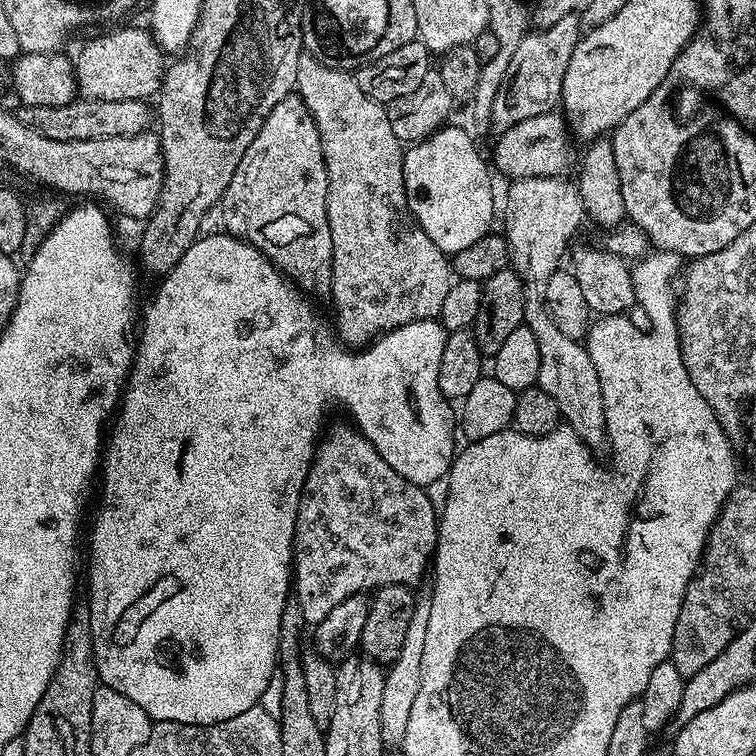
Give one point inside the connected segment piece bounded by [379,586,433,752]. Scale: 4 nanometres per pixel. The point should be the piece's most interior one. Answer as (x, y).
(402, 680)

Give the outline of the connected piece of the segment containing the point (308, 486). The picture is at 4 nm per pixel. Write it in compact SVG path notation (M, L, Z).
M351 423L336 424L332 429L329 427L323 433L322 439L316 445L316 457L312 459L312 465L308 471L308 477L304 483L304 493L300 496L300 509L296 515L296 539L294 541L294 598L302 606L302 618L305 625L315 626L321 624L338 606L338 602L346 602L354 594L363 592L371 593L381 584L407 584L416 586L421 583L424 571L429 571L430 561L436 551L436 537L438 535L438 508L432 505L432 500L427 496L425 489L419 484L410 482L403 471L394 469L382 454L378 454L375 448L360 429Z

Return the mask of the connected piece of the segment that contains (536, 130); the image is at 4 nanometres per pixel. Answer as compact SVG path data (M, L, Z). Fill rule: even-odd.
M559 111L538 114L538 118L526 118L518 126L499 133L495 137L496 149L492 156L496 159L496 168L502 175L512 180L532 178L534 176L560 176L572 164L572 144L574 137L568 127L568 121Z

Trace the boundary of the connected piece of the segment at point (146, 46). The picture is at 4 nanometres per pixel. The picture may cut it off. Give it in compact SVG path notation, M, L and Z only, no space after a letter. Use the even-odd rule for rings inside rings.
M147 27L120 28L117 32L108 32L105 36L94 37L77 56L74 56L74 71L76 87L83 99L105 100L106 102L147 101L148 96L155 97L160 91L166 71L166 56Z

